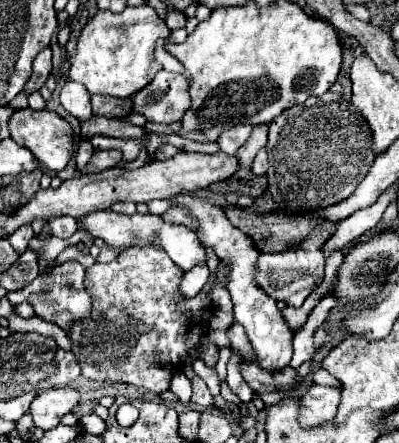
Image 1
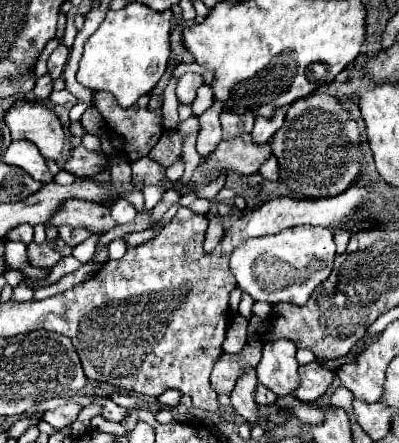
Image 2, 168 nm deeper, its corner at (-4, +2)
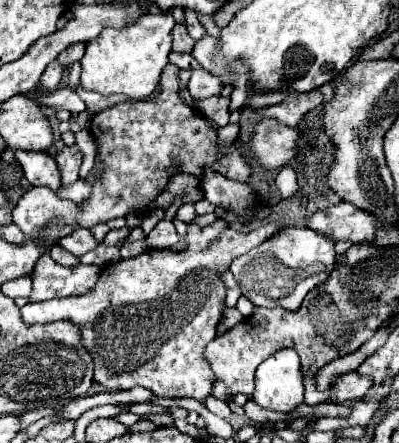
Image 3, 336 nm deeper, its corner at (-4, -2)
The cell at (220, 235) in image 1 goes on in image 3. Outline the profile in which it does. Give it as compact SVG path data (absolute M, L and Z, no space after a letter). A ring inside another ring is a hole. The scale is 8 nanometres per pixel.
M282 349L260 363L252 399L270 411L290 413L304 401L300 359L294 349Z

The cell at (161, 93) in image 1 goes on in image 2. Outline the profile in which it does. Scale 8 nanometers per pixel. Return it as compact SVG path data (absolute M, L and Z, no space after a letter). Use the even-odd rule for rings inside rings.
M186 73L178 79L176 83L176 97L182 105L192 105L194 97L196 97L196 89L204 83L202 75L198 73Z

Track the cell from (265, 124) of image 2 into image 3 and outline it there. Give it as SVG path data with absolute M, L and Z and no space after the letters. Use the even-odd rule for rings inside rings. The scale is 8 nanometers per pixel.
M312 89L310 93L296 93L294 91L282 103L258 109L258 113L264 117L274 117L280 123L286 123L290 127L296 127L300 123L300 119L306 113L314 111L314 107L318 107L322 101L324 101L324 93L320 89Z

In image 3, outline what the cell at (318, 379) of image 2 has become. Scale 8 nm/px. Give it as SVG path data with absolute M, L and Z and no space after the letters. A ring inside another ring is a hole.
M356 371L344 373L338 379L334 379L332 387L330 387L330 399L334 403L346 403L346 401L358 401L362 399L368 389L374 385L374 379L370 377L362 377Z

